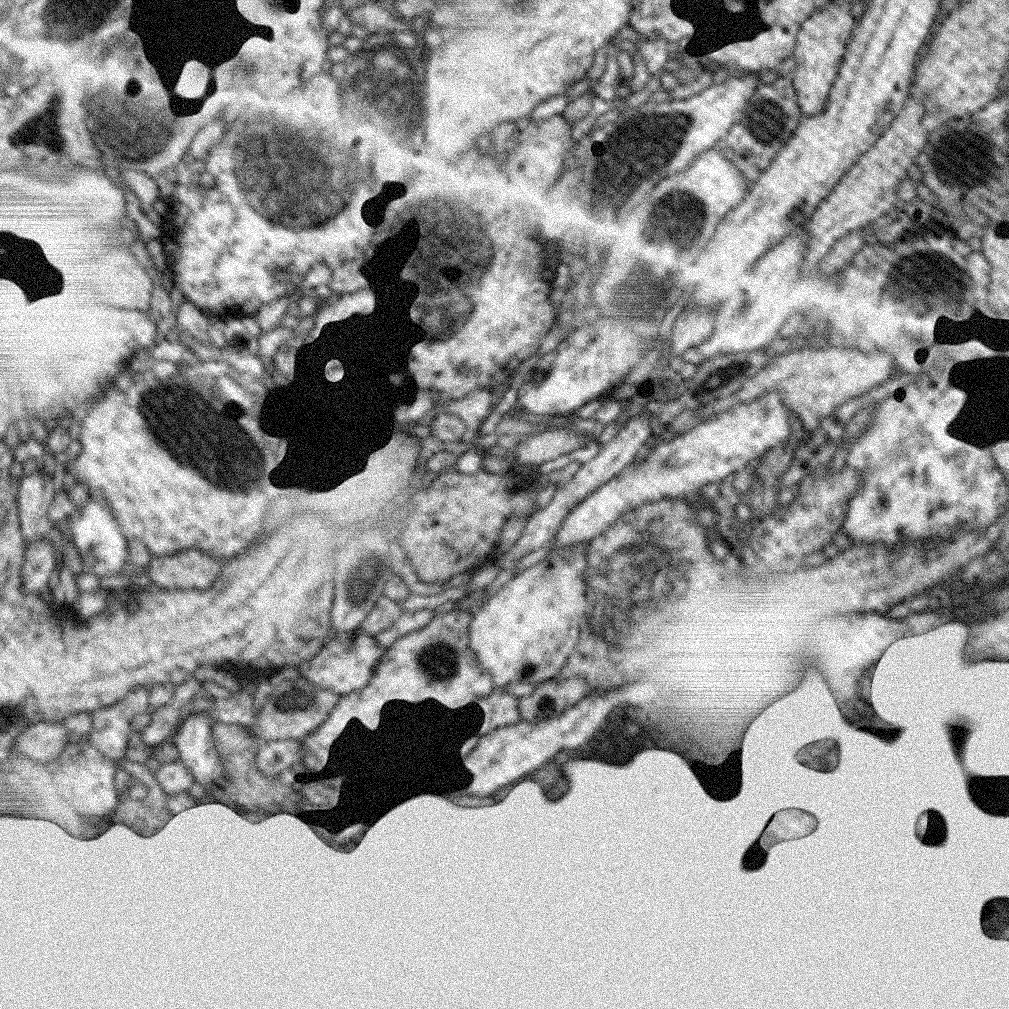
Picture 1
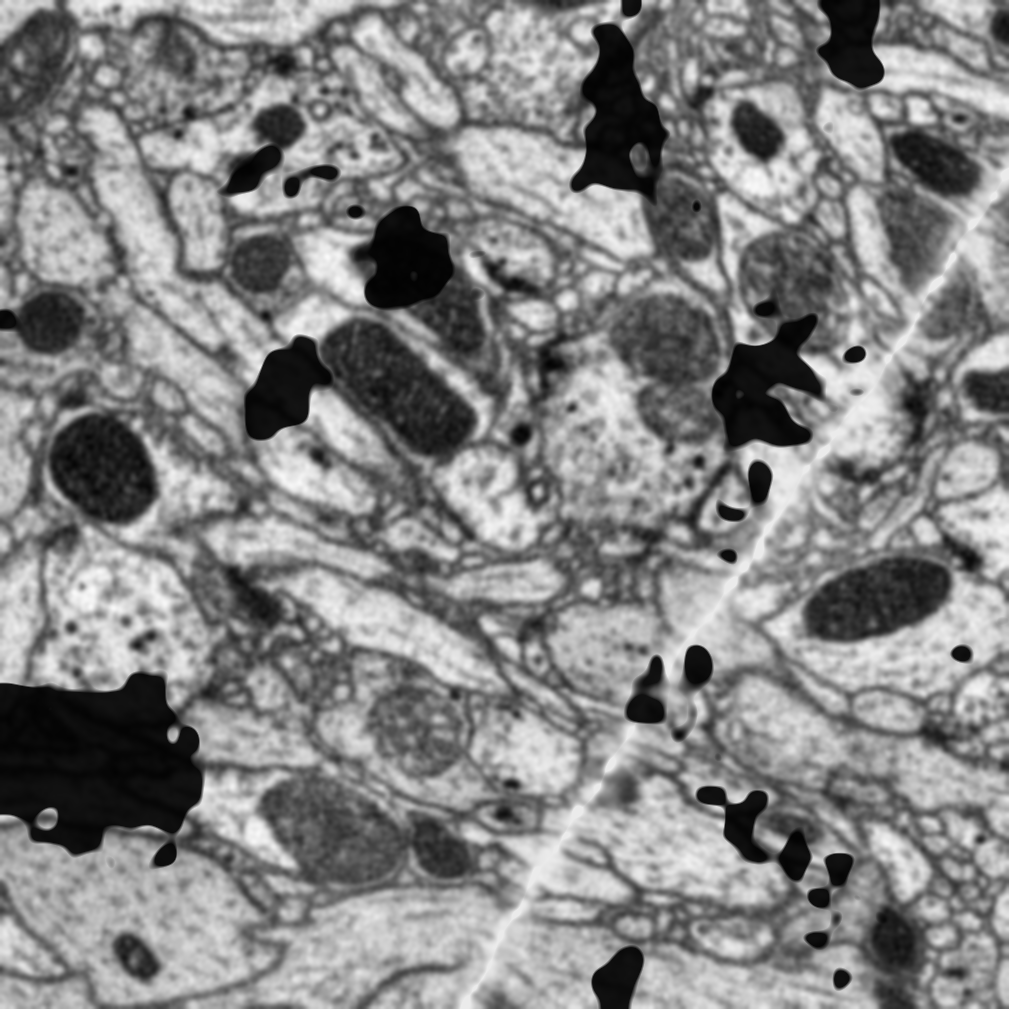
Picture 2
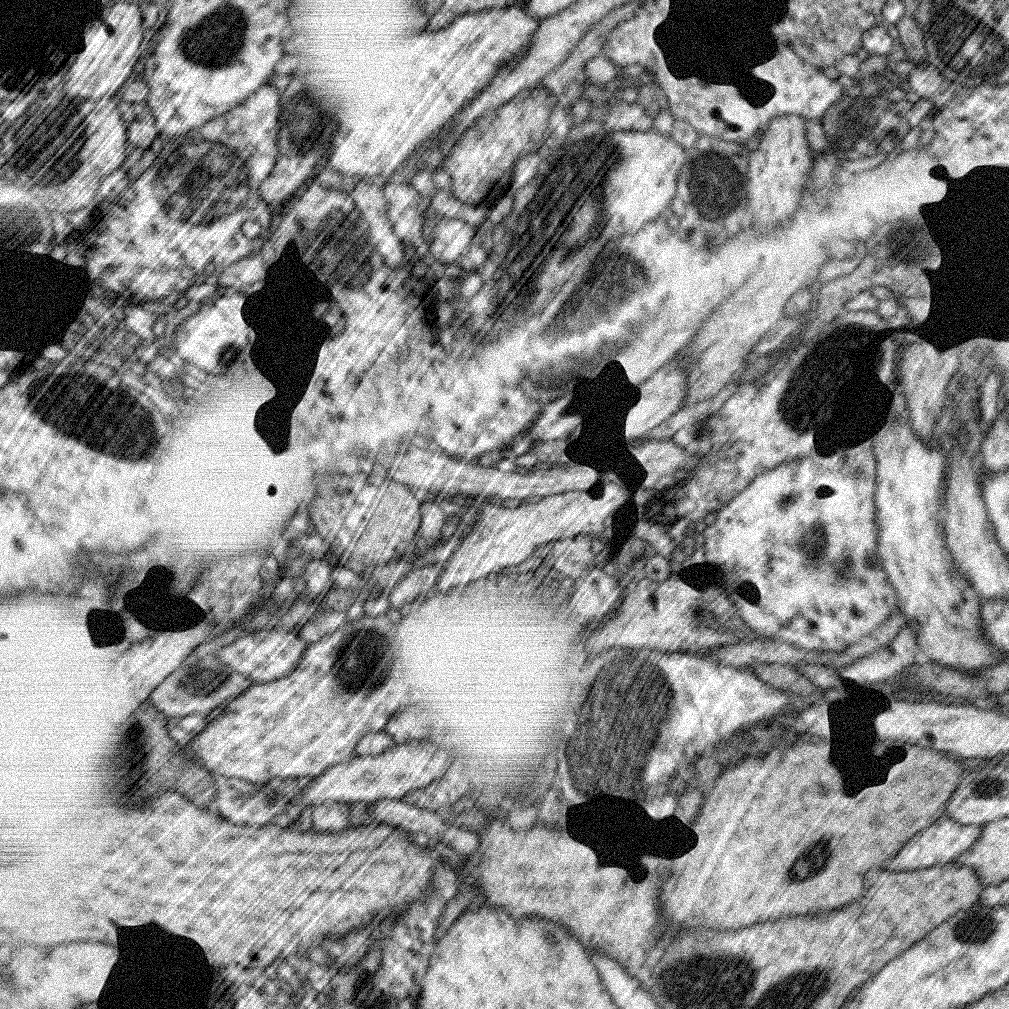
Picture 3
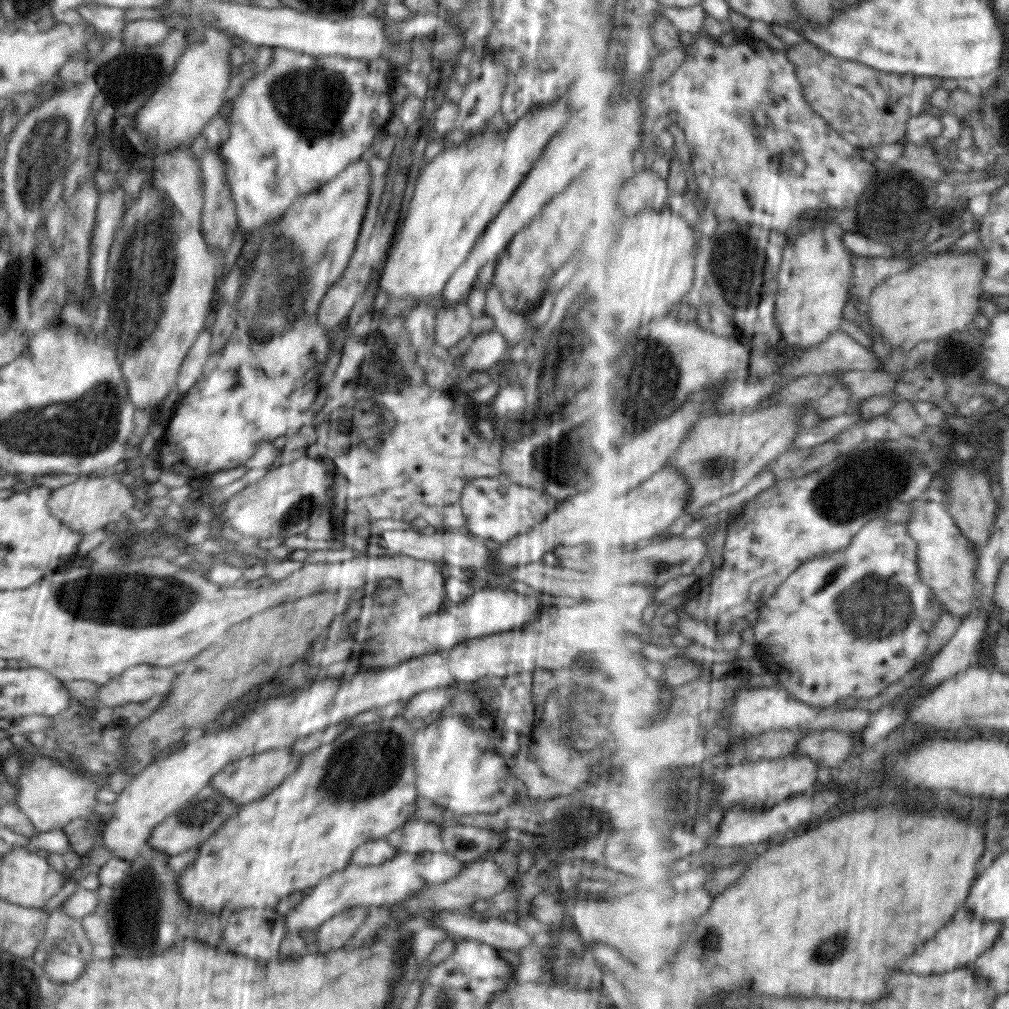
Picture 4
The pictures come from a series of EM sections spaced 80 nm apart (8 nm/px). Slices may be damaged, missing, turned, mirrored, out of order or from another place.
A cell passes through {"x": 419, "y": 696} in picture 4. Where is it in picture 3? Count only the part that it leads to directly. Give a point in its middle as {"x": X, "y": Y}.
{"x": 415, "y": 586}

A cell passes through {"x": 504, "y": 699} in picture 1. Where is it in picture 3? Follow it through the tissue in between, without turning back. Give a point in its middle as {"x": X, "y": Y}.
{"x": 414, "y": 722}

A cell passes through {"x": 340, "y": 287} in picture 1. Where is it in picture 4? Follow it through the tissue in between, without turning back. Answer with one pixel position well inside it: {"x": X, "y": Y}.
{"x": 300, "y": 400}

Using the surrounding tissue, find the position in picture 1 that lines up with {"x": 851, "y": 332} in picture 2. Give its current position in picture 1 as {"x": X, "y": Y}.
{"x": 237, "y": 189}

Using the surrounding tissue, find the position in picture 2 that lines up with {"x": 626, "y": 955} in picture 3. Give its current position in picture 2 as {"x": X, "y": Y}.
{"x": 333, "y": 999}

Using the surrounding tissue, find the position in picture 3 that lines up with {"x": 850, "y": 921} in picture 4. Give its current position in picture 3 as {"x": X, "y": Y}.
{"x": 814, "y": 842}

